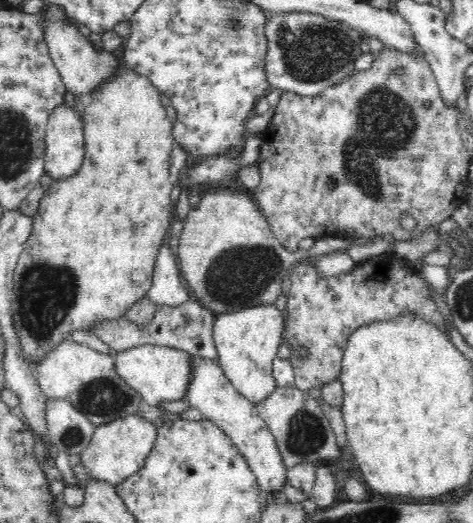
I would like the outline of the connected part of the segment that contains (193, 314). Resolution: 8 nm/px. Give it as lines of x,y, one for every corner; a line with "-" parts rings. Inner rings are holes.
193,297
178,306
159,305
153,319
146,324
138,325
129,316
118,320
108,320
96,328
96,336
102,339
112,350
125,351
135,346
152,343
167,347
176,347
199,356
202,360
218,363
218,353
213,339
215,315
208,307
204,307

